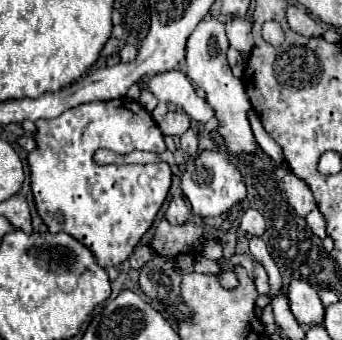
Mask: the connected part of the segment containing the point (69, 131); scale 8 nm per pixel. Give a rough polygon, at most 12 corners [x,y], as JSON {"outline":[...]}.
{"outline":[[137,100],[35,122],[39,218],[117,268],[171,186],[167,162],[97,166],[163,154]]}

